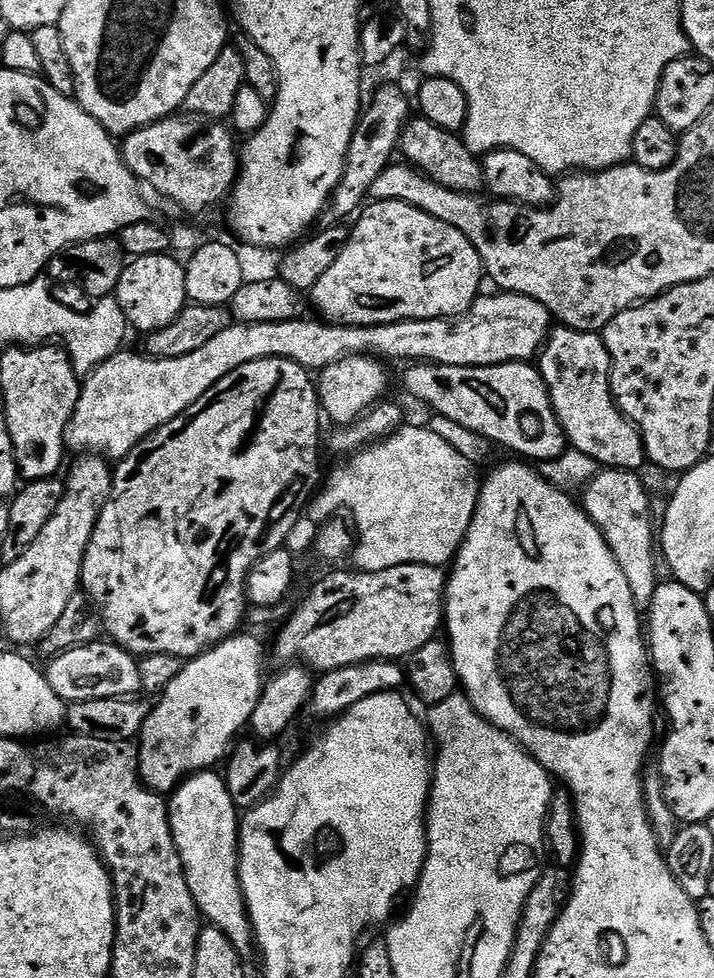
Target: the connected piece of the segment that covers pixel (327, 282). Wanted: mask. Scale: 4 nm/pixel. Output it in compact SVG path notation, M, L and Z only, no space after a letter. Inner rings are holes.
M377 200L369 203L355 217L342 254L322 274L311 290L310 299L317 308L319 319L329 324L354 326L382 326L407 320L437 320L447 316L463 316L481 295L480 283L485 283L484 263L474 246L454 226L438 222L430 214L406 202Z

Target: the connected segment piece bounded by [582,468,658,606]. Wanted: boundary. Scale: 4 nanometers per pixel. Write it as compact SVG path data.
M609 468L596 473L596 477L583 489L582 507L584 513L598 526L598 530L606 538L614 558L618 558L618 566L622 566L622 574L626 574L626 582L630 582L630 590L634 594L637 605L647 606L654 598L654 590L658 583L656 577L656 560L658 564L658 532L652 529L652 500L639 480L637 473L622 468Z

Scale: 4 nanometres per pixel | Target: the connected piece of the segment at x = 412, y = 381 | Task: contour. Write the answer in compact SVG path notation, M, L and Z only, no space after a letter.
M416 362L404 372L404 388L438 416L466 426L493 445L501 444L528 462L553 460L569 447L556 417L546 382L532 362L498 366L446 366Z

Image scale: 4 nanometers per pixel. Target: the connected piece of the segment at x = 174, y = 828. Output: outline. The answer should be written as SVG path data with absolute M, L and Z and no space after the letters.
M216 770L195 773L171 793L168 800L170 830L180 851L190 894L194 894L201 917L211 927L222 930L239 952L248 954L253 951L254 937L240 885L241 817L232 801L229 781L218 773Z

